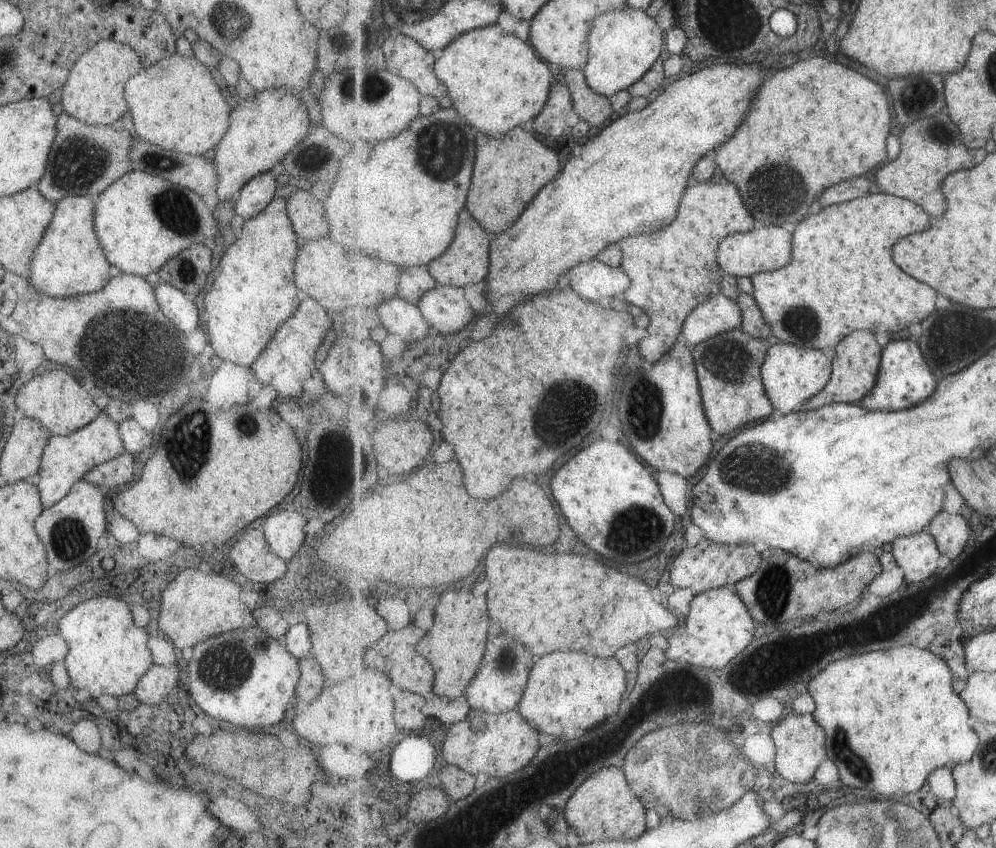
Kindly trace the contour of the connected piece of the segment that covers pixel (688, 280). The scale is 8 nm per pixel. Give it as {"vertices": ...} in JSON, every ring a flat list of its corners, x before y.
{"vertices":[[714,180,696,183,690,181,680,204,677,222,673,222,669,228,657,234,633,236,618,242,624,252,622,267,632,278,631,286,624,292,622,298,626,303,643,309,649,316,648,337,641,339,637,344,641,356,653,365,677,344,677,338,682,334,688,316,700,304,721,292,721,280,725,274,728,274,718,261,721,242,729,235,752,231,758,225,756,218,749,212,748,206,745,206,740,187,735,184,731,182,720,184]]}

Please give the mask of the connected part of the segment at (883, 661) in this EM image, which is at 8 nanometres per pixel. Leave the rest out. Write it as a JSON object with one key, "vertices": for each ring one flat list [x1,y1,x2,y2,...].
{"vertices":[[900,646,891,650,883,650,883,652,859,654,859,656,853,656,853,658,833,662,825,672,821,672,811,682,811,688,808,688,808,690,818,704,818,710,814,712,814,717,825,729,828,758,839,768,840,780,847,786,870,789,873,793,879,793,881,796,908,795,921,790,934,770,951,763,960,765,969,762,975,756,977,748,979,748,980,735,974,727,973,716,968,704,953,688,953,682,951,682,951,676,953,675,952,668,944,658,916,646]]}

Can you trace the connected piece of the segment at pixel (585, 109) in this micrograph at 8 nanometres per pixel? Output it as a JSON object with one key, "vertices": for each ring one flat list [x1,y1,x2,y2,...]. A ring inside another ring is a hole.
{"vertices":[[584,69,563,71,566,85,572,91,574,112,590,126,605,124,613,116,609,97,594,91,587,82]]}

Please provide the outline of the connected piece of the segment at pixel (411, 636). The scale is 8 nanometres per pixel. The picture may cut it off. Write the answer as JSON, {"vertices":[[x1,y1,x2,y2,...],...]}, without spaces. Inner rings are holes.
{"vertices":[[411,623,399,630,390,630,370,649,367,649,367,666,387,673,396,690,411,691,422,695,433,690,436,681,436,667,418,651,418,642,426,635,419,626]]}

